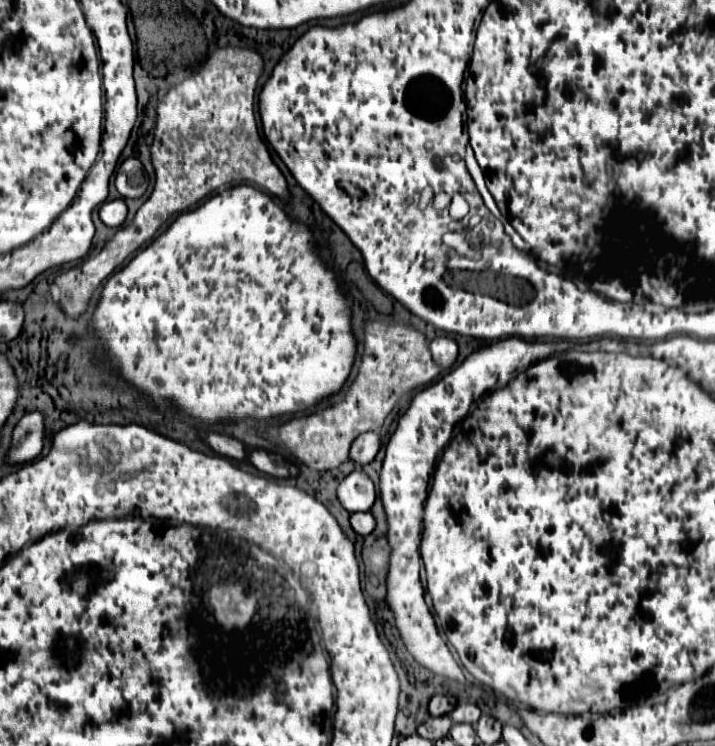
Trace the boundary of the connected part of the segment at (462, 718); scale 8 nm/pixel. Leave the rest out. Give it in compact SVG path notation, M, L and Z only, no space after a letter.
M459 704L459 706L455 706L453 712L449 712L449 718L453 722L469 722L473 726L477 724L479 716L481 716L481 710L477 704Z

